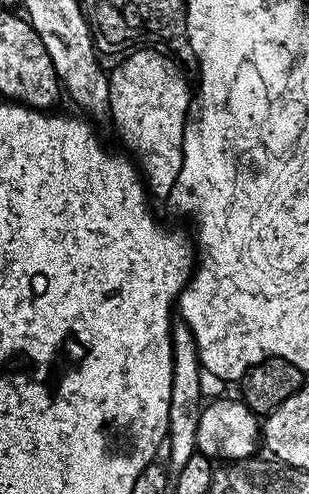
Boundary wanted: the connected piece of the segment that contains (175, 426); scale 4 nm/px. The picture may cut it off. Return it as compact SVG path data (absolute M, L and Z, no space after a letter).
M177 319L171 325L171 343L173 344L173 366L171 367L171 407L168 408L168 434L171 453L167 460L167 471L170 476L177 476L184 464L197 451L197 431L201 425L201 377L203 370L197 354L197 344L193 332L185 322Z

